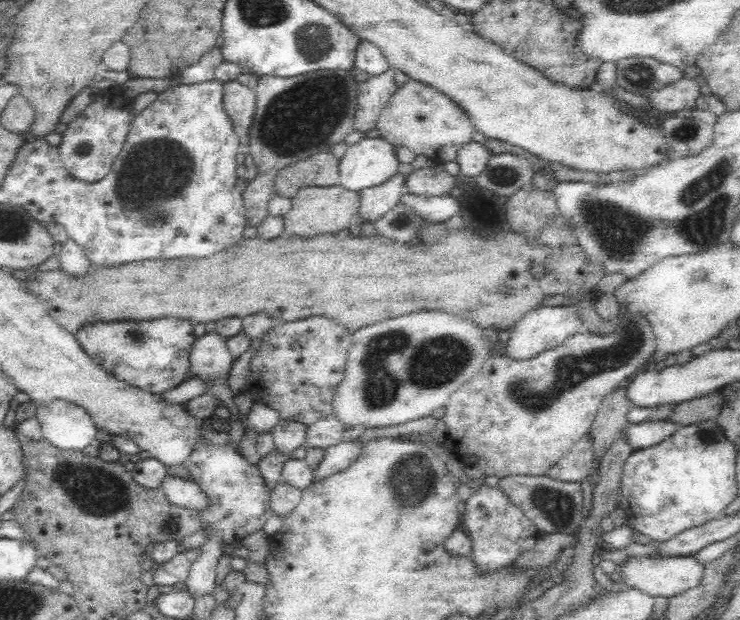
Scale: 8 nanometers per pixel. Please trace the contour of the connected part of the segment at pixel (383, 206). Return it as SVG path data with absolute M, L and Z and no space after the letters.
M396 172L379 185L359 190L359 218L374 224L376 219L399 204L399 198L406 191L406 176L402 172Z

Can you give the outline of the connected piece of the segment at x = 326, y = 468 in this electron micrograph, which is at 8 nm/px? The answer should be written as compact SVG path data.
M342 440L324 449L325 458L314 468L314 481L342 472L352 466L364 450L364 443L358 440Z

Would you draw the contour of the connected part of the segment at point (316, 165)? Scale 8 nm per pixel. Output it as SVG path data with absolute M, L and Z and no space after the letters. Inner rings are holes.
M331 151L317 152L304 160L292 162L278 170L271 182L273 192L292 198L302 187L338 185L338 164L339 158Z

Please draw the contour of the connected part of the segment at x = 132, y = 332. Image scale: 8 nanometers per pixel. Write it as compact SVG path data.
M174 318L152 322L112 322L86 326L78 332L78 342L86 354L118 380L154 393L166 392L186 380L189 350L196 340L193 325Z

